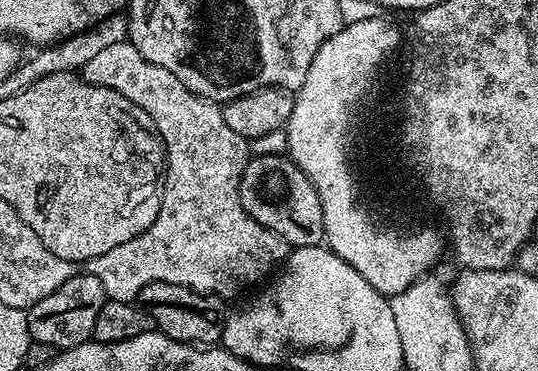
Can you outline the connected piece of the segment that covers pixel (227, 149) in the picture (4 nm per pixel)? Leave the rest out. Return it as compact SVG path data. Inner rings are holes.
M127 40L106 47L99 55L94 55L82 70L85 81L110 87L126 99L133 101L150 119L154 119L156 130L164 140L166 168L162 178L162 200L158 219L142 235L83 262L83 272L94 275L102 283L105 298L114 301L135 302L140 289L155 281L174 283L190 287L196 293L212 293L215 297L231 299L243 285L259 279L263 273L271 274L290 252L284 240L274 231L262 227L242 207L240 198L240 176L250 160L250 145L242 135L234 135L234 130L226 124L221 106L194 95L166 67L158 67L146 59Z

